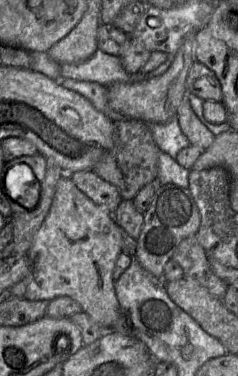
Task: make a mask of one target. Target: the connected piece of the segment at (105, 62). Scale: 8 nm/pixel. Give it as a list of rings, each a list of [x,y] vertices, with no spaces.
[[[97,49],[85,61],[60,64],[60,78],[98,82],[105,86],[117,82],[137,82],[163,74],[173,63],[174,56],[175,54],[169,55],[165,62],[148,74],[143,74],[141,71],[131,74],[124,69],[120,57]]]

